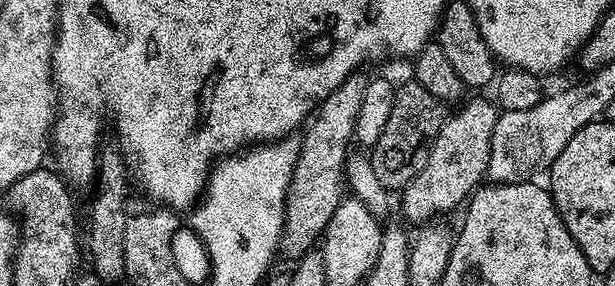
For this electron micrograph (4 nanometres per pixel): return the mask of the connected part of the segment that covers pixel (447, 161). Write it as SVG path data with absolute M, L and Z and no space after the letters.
M481 94L474 96L477 96L474 100L466 99L454 116L452 113L445 119L435 138L435 146L431 146L431 154L427 154L427 166L423 166L423 170L419 170L415 178L411 178L409 185L400 189L401 212L415 224L414 226L436 221L452 208L460 209L473 195L478 185L486 179L489 171L491 138L499 108L492 99L484 100Z

